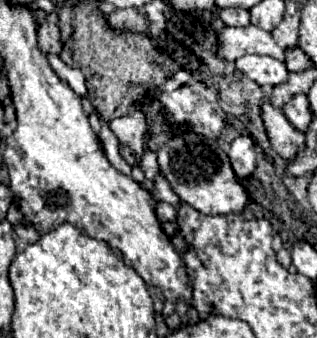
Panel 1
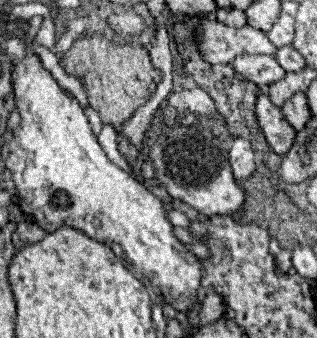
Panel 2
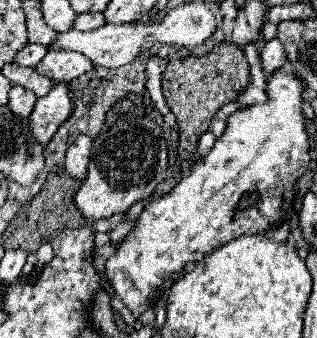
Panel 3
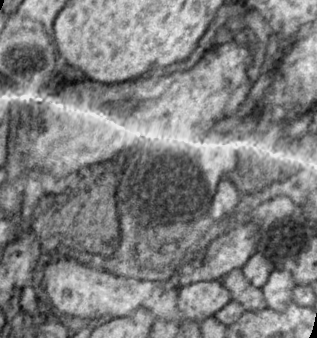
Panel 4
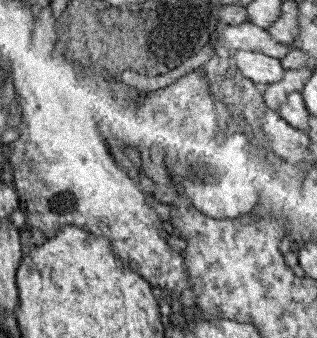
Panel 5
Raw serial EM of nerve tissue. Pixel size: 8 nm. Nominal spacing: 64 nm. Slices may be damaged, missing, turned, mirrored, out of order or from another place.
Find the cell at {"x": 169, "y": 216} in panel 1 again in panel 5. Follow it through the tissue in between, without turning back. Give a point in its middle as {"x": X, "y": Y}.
{"x": 165, "y": 213}

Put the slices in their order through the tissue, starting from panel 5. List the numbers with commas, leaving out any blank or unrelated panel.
5, 1, 2, 3, 4

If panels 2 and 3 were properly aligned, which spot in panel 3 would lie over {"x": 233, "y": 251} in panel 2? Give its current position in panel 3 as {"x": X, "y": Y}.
{"x": 81, "y": 253}

